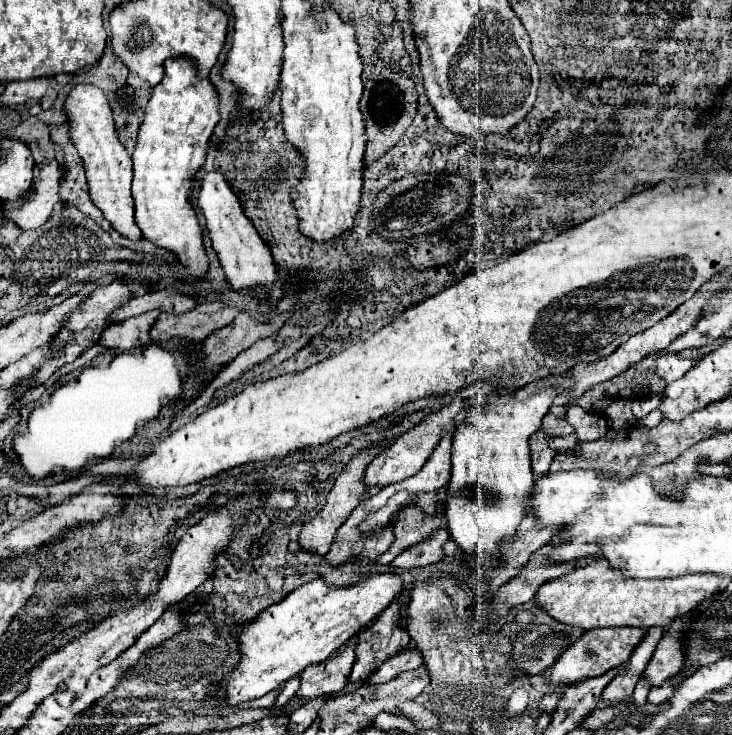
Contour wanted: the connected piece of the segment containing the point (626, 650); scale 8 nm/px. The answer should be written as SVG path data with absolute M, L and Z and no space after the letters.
M604 627L604 629L590 629L584 631L568 649L560 655L560 659L554 663L550 669L548 683L558 685L558 683L576 683L576 681L586 681L590 677L598 677L612 667L618 667L626 663L634 651L634 647L642 641L646 635L644 629L634 629L634 627Z

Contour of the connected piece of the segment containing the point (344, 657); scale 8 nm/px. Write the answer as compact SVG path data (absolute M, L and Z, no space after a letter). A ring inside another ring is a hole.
M348 645L336 657L330 657L324 663L306 667L306 671L300 677L300 689L296 691L294 697L300 703L308 703L322 695L330 697L334 693L340 693L342 687L346 687L348 683L348 675L354 659L356 659L354 645Z

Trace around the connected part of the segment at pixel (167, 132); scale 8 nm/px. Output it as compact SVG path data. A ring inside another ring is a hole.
M166 59L164 61L164 81L152 89L152 97L144 107L144 121L138 129L136 147L132 153L134 161L134 181L132 181L132 195L136 201L136 225L142 229L144 239L150 243L168 249L176 255L176 259L186 267L186 275L194 279L206 279L208 273L208 255L202 243L202 227L196 217L196 209L190 203L196 173L204 165L208 143L212 131L220 119L218 115L218 95L212 87L210 79L198 79L196 67L190 59Z

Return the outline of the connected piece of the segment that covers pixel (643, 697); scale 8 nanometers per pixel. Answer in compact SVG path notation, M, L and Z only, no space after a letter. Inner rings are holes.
M642 676L634 689L632 698L633 704L640 707L646 703L648 692L650 691L650 682Z

